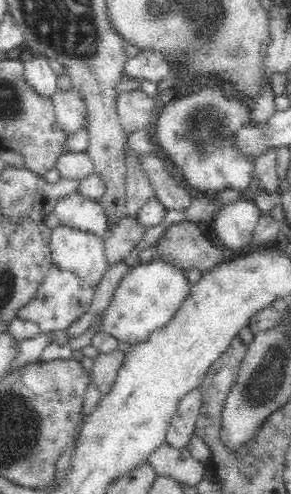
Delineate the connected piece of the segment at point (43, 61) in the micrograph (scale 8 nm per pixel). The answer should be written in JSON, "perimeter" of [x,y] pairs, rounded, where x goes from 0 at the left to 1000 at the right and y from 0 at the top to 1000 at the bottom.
{"perimeter":[[[110,117],[79,128],[82,158],[131,192],[179,198],[199,182],[199,154],[165,130],[165,117]]]}

